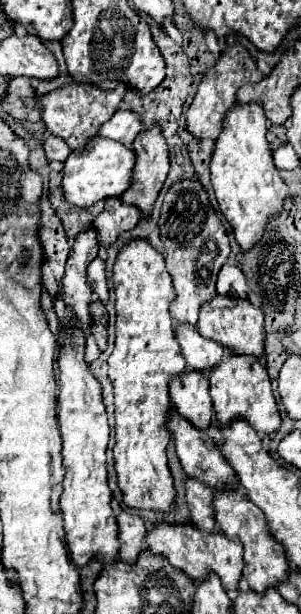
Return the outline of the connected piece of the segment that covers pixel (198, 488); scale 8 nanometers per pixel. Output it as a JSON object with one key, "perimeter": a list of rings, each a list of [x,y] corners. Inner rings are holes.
{"perimeter":[[[188,478],[186,480],[186,500],[188,500],[190,514],[192,514],[192,522],[198,530],[202,530],[206,534],[220,532],[216,518],[214,518],[212,488],[206,488],[200,480]]]}

